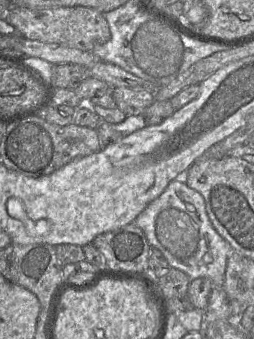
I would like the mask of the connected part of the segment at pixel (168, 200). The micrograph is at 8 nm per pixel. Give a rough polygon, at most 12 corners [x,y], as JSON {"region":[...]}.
{"region":[[175,179],[135,219],[191,280],[223,287],[235,252]]}

